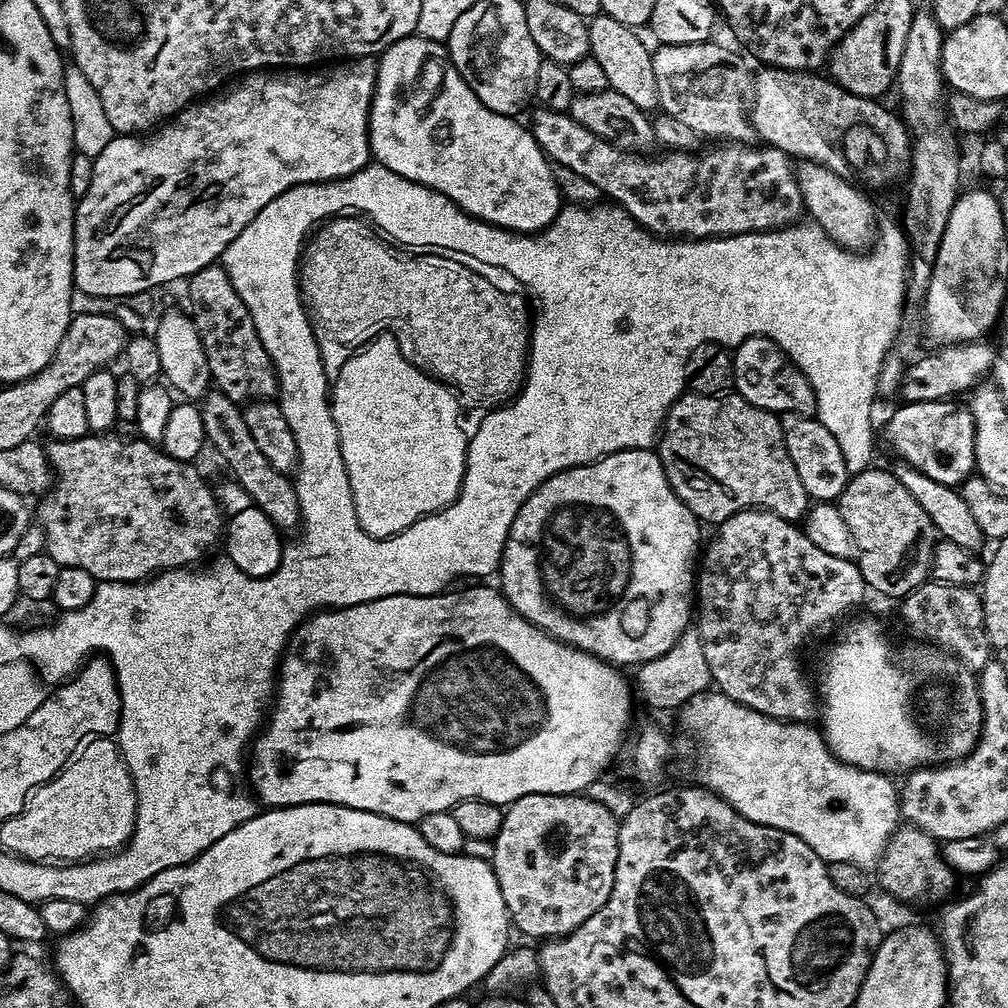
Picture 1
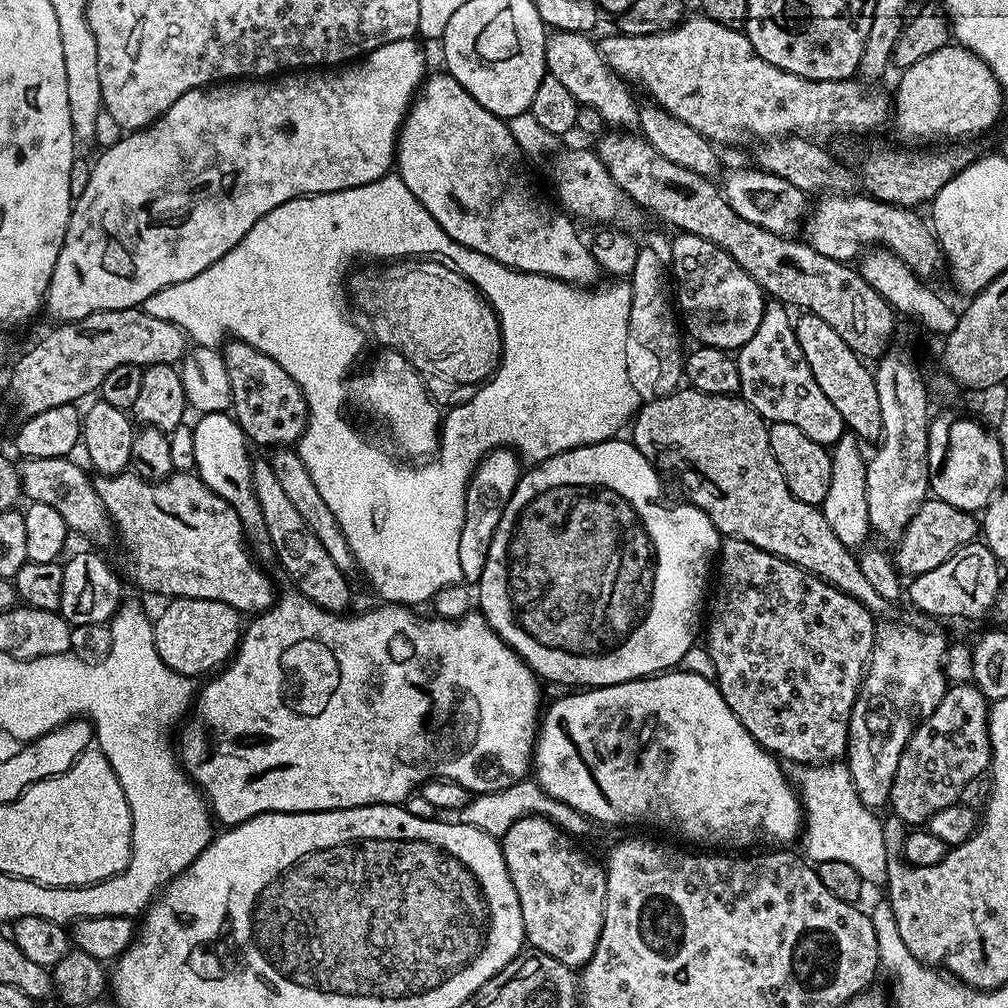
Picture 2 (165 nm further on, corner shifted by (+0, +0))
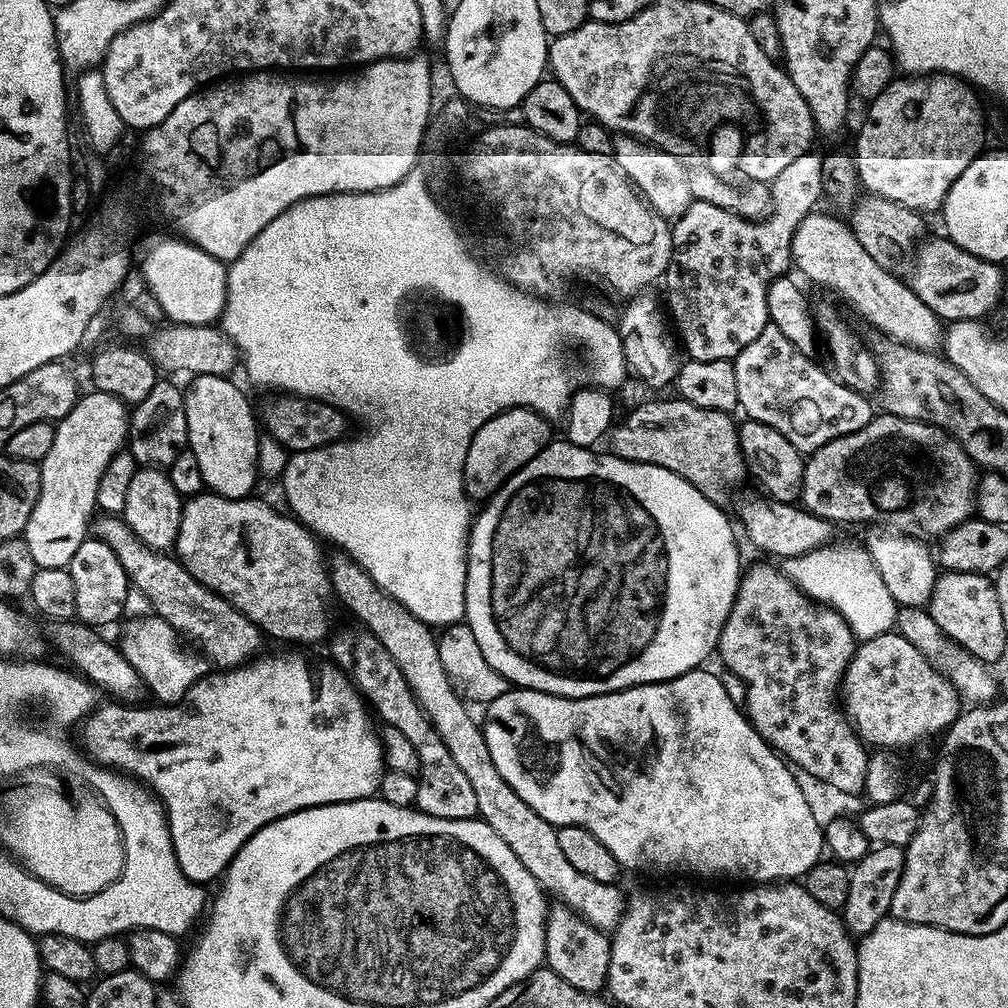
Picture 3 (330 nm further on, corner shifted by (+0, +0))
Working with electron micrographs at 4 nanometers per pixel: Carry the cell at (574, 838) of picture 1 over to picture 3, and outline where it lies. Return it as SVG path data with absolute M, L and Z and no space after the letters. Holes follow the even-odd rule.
M557 903L548 909L544 959L554 974L566 978L570 986L583 992L599 993L608 983L612 941L600 929L586 922L572 908Z

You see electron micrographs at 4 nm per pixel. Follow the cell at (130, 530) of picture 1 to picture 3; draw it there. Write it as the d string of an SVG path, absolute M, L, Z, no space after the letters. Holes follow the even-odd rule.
M208 490L199 496L185 499L180 510L175 555L191 576L230 602L230 606L246 614L246 618L258 625L265 637L289 640L292 644L316 644L320 639L323 641L334 628L332 612L328 609L328 603L333 603L334 597L332 583L328 580L326 555L320 549L321 541L315 535L312 537L308 533L311 531L295 516L283 516L266 501L256 499L231 500Z

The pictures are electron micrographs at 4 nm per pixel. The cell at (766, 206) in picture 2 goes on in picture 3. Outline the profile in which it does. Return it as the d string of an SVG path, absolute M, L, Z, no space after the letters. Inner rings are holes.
M814 210L796 227L793 234L792 263L808 280L842 296L864 319L878 328L883 337L917 348L919 352L936 352L942 344L940 317L914 294L911 283L890 274L866 254L854 234L851 223L844 224L837 215L827 216Z

